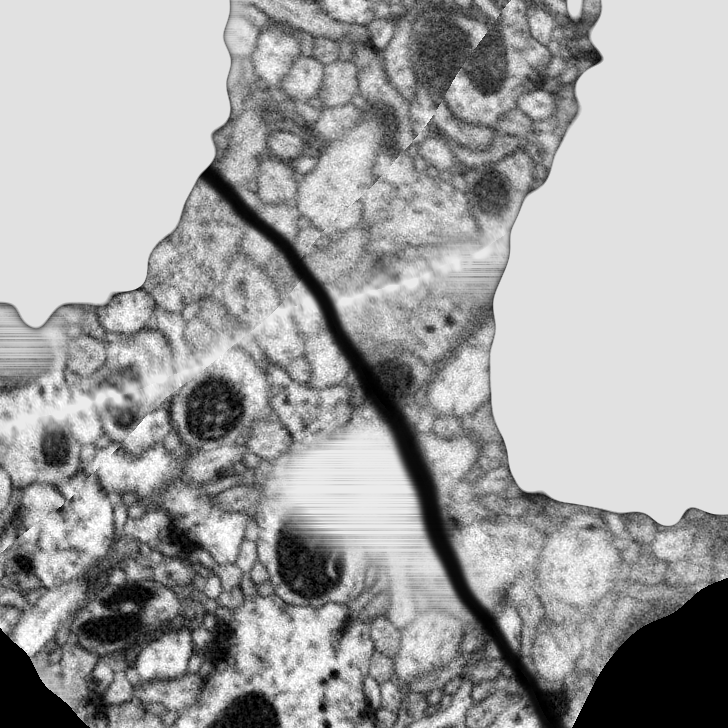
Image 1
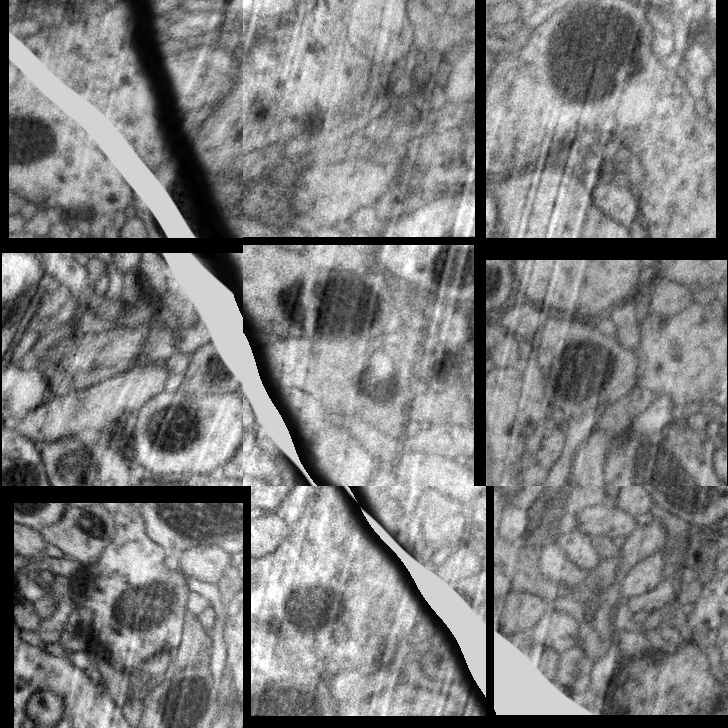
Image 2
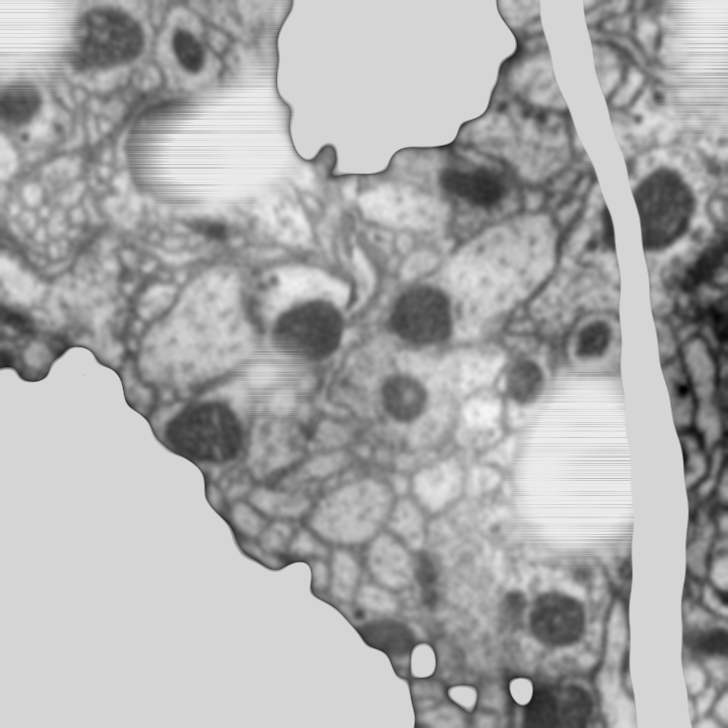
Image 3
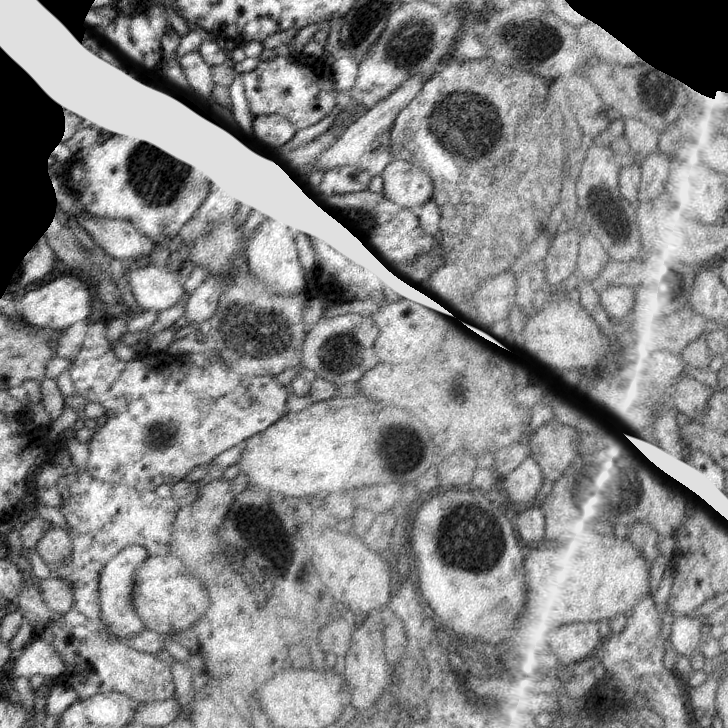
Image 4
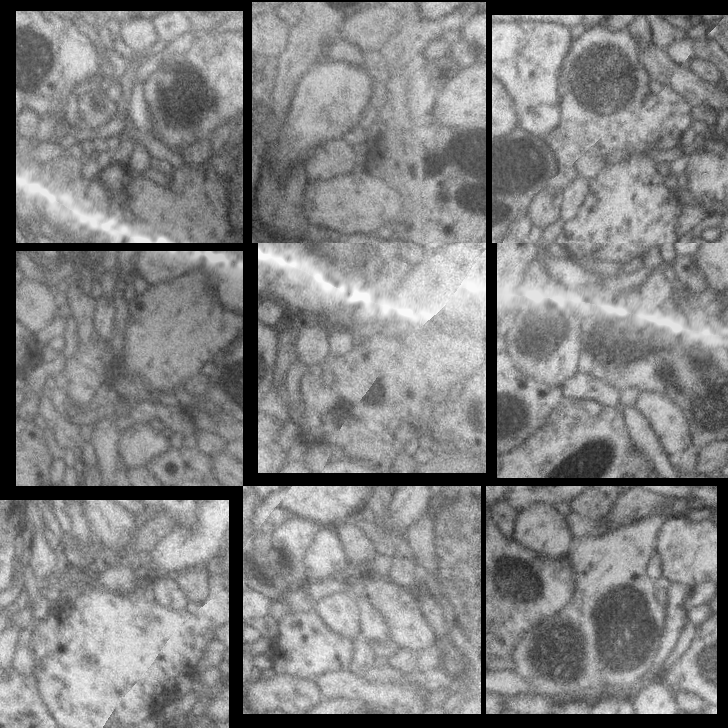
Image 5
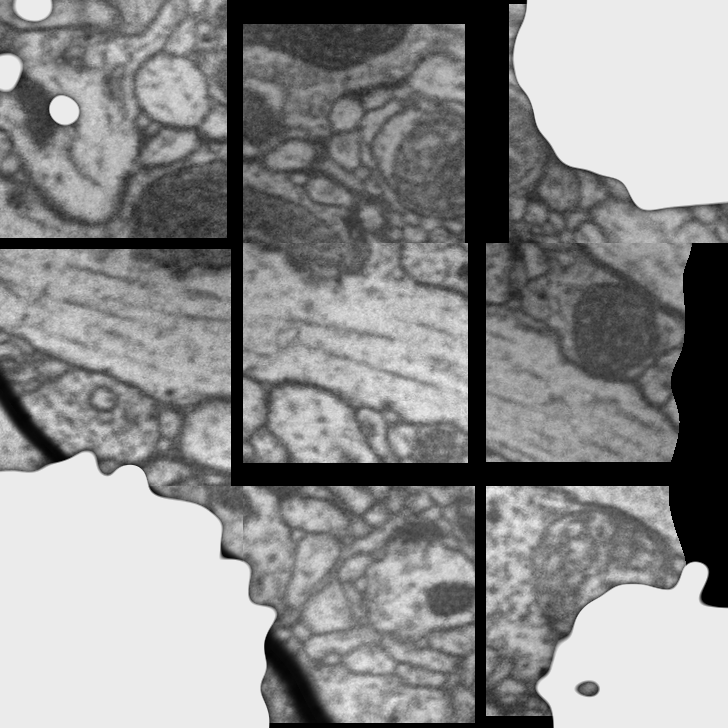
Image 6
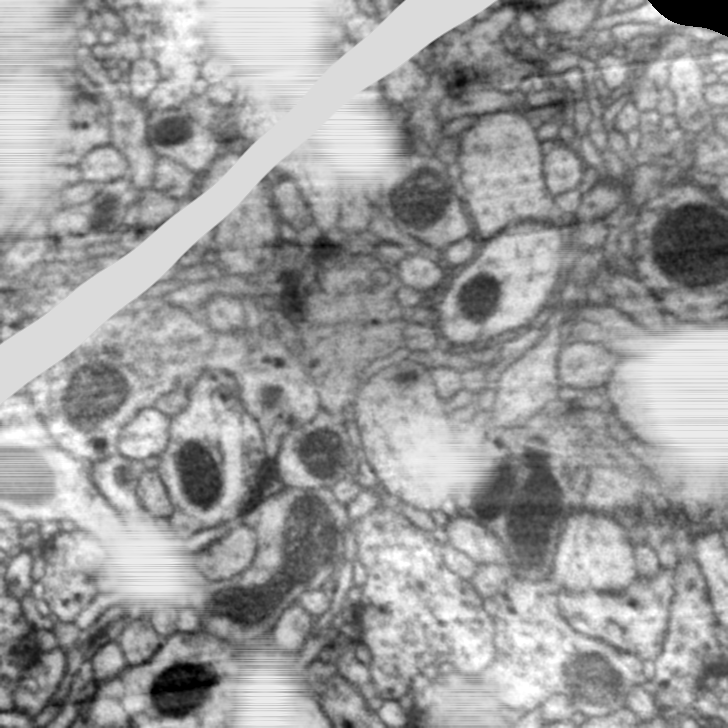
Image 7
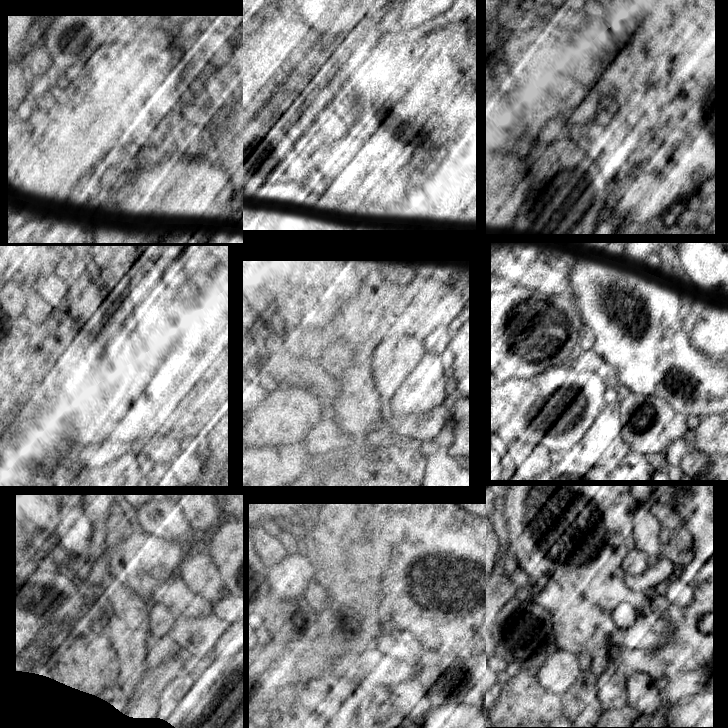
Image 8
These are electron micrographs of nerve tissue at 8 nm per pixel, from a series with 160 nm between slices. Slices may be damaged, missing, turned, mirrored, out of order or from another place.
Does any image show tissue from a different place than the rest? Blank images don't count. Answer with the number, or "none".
6

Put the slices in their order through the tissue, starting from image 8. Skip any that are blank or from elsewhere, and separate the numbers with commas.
8, 1, 2, 3, 4, 7, 5

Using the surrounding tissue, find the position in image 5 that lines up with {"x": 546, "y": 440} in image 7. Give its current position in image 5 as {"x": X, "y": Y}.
{"x": 409, "y": 163}

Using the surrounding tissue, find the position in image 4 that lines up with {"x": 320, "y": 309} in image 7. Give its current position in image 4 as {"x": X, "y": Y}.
{"x": 500, "y": 370}

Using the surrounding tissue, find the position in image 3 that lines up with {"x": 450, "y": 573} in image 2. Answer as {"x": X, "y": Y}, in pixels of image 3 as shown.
{"x": 384, "y": 604}

